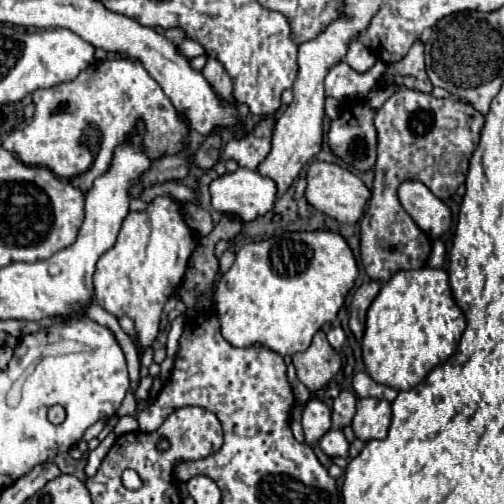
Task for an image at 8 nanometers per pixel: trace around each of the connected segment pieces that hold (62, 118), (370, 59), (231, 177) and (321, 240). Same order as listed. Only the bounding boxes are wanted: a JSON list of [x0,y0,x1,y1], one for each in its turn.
[[3,58,189,193],[345,39,375,73],[211,167,277,223],[215,231,359,355]]

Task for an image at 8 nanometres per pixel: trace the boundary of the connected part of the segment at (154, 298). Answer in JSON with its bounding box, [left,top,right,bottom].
[93,195,197,353]

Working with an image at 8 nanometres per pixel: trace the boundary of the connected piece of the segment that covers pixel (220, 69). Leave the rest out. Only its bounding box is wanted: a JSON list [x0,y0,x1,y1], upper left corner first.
[201,57,233,101]

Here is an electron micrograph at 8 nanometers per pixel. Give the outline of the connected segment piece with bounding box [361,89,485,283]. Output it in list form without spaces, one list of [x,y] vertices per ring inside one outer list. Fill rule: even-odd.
[[[397,89],[377,111],[375,129],[377,129],[377,163],[375,163],[375,183],[369,207],[361,219],[361,261],[365,273],[373,281],[389,281],[401,269],[421,269],[427,265],[431,253],[431,239],[413,225],[413,219],[405,213],[397,199],[397,187],[401,181],[417,179],[421,183],[435,183],[443,195],[453,195],[459,185],[465,183],[469,157],[479,143],[479,133],[485,123],[485,117],[469,103],[463,103],[455,97],[437,99],[429,93],[413,89]]]

